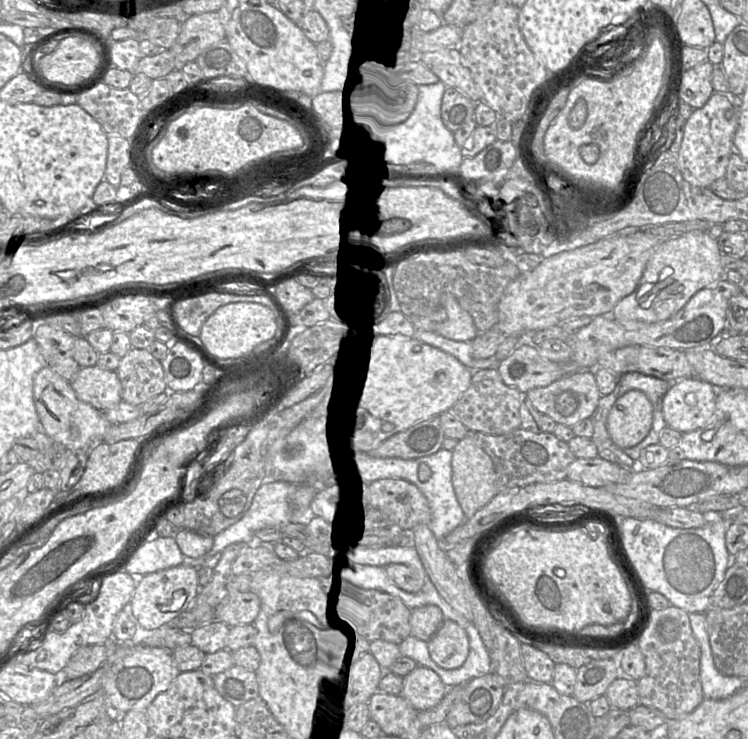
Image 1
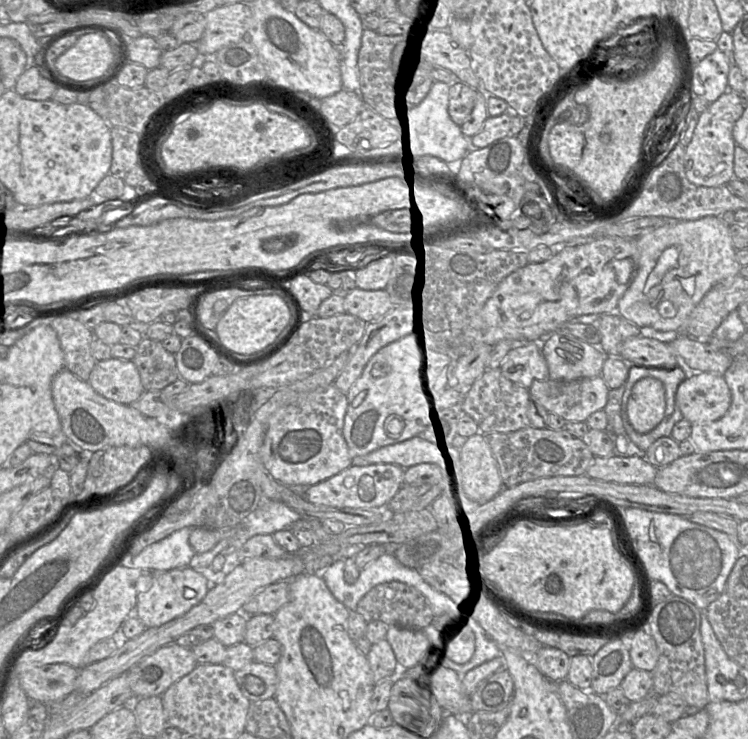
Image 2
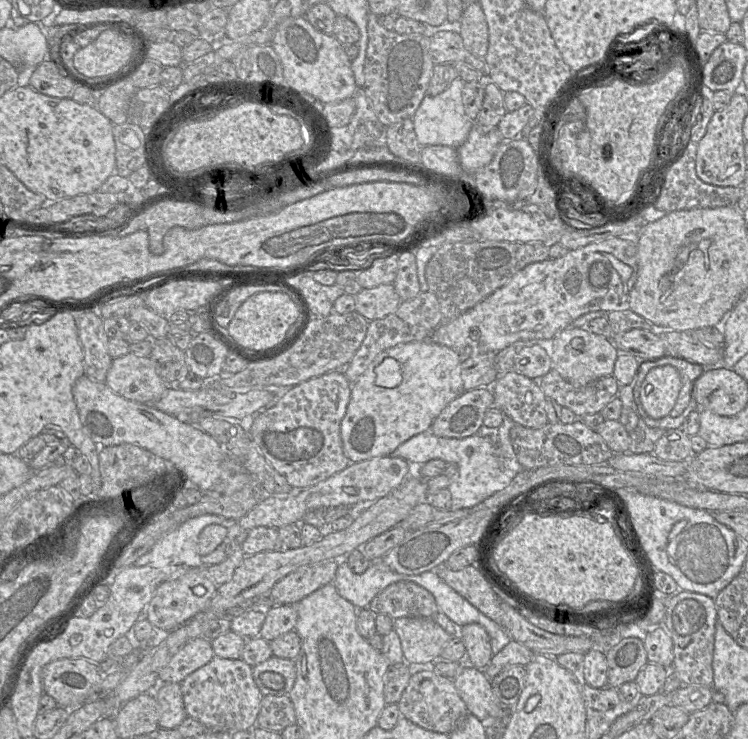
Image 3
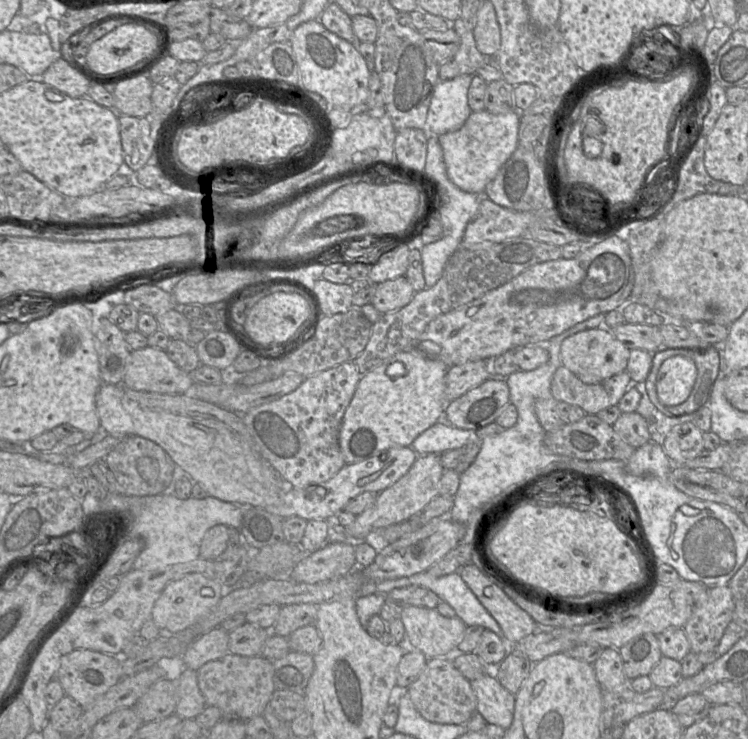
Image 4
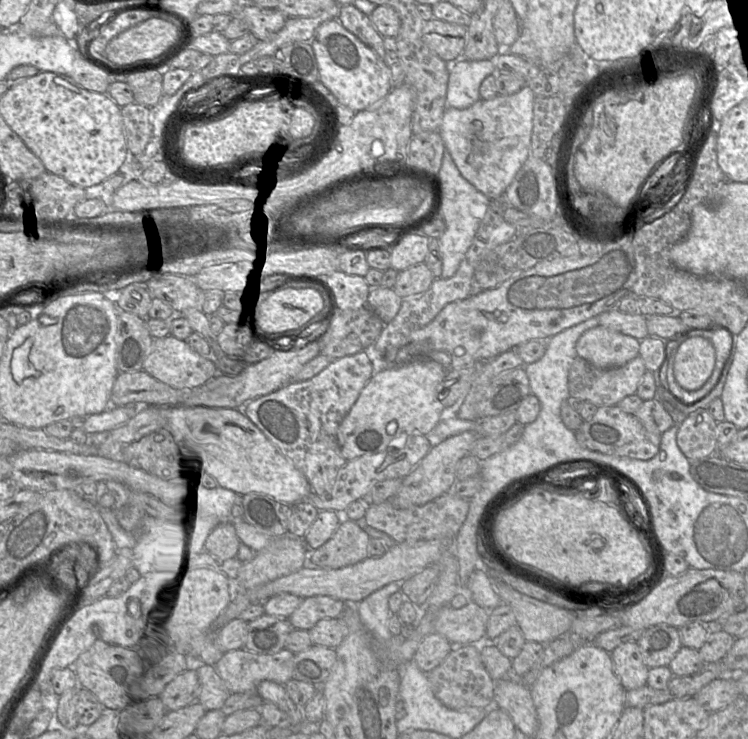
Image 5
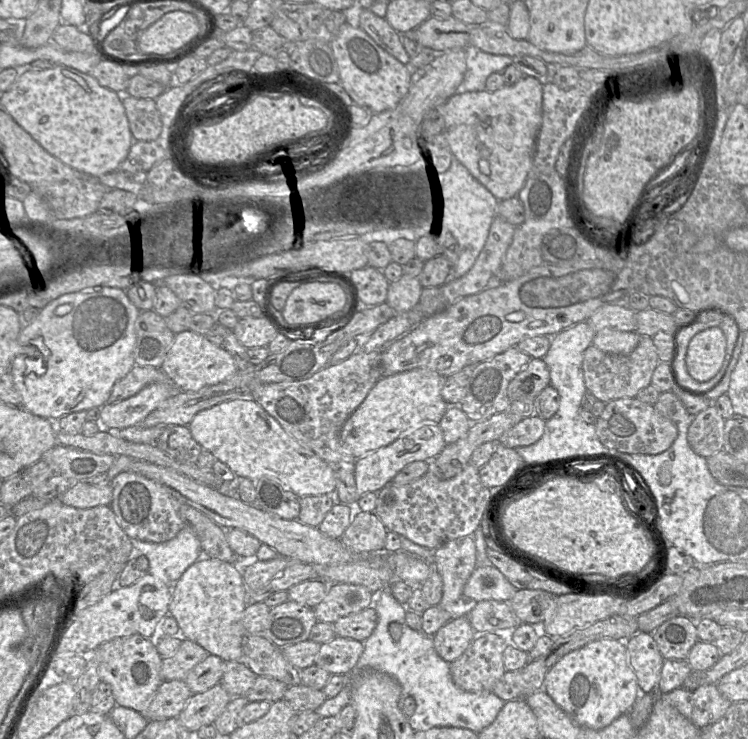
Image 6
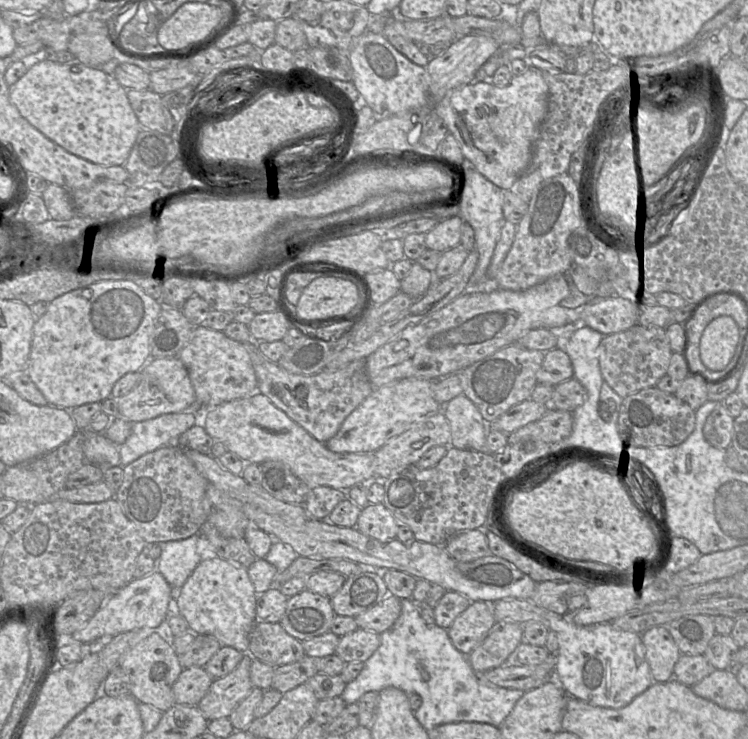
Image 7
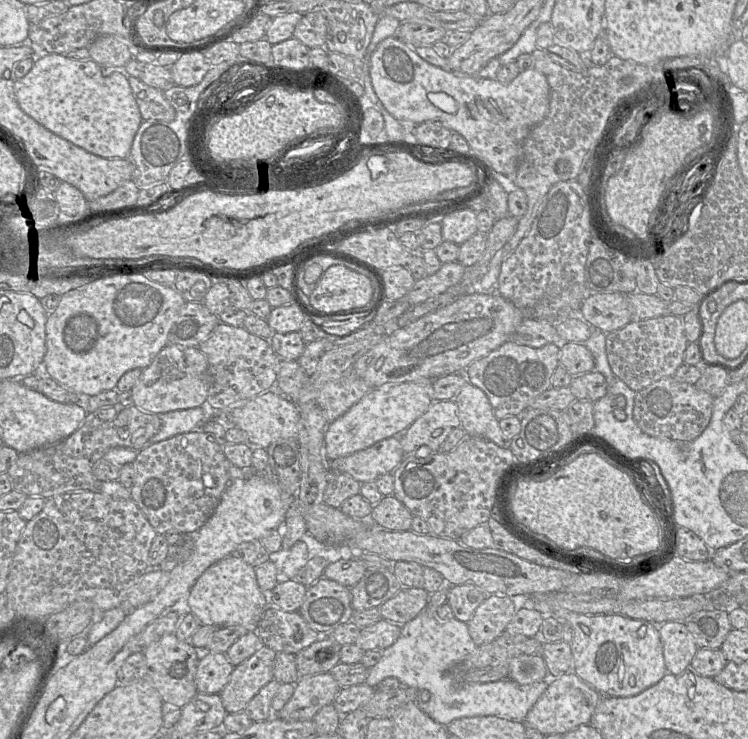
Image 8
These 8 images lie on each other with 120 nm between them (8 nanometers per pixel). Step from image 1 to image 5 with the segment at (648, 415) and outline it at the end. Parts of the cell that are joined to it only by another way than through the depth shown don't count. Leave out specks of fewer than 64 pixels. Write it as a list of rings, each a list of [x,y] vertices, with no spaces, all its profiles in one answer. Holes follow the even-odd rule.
[[[693,336],[684,344],[680,342],[665,349],[665,360],[659,369],[660,384],[674,394],[668,382],[671,368],[671,376],[680,389],[698,390],[711,376],[715,362],[712,343],[704,337]]]

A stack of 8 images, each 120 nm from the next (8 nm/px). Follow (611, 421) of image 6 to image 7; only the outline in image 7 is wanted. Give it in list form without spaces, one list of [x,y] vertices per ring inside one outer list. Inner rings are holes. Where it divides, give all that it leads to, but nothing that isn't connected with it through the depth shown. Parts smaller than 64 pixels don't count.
[[[656,386],[625,397],[620,406],[617,429],[625,445],[635,447],[675,446],[681,444],[695,428],[695,410]]]

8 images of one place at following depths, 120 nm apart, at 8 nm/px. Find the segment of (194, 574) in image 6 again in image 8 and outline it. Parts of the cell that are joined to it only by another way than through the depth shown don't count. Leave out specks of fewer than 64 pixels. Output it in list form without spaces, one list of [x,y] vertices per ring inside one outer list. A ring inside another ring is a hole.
[[[229,555],[206,569],[188,592],[188,606],[202,625],[215,627],[242,626],[255,630],[265,609],[267,594],[258,586],[255,567],[242,559]]]

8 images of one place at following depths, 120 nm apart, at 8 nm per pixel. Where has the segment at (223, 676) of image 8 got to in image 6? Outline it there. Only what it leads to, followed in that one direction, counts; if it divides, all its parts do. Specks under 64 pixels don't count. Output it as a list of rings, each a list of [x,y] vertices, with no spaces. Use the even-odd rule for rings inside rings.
[[[184,680],[163,681],[148,707],[141,713],[149,722],[177,717],[192,695]]]

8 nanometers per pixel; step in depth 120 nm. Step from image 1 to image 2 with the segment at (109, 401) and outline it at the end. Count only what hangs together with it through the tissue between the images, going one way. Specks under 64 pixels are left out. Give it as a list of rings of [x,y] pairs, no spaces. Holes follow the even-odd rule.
[[[110,358],[97,361],[87,382],[103,397],[130,405],[145,392],[132,360]]]

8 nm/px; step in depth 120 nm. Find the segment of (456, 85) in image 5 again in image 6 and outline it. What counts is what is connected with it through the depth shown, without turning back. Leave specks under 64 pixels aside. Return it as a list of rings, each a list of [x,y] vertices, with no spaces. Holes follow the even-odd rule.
[[[471,45],[465,48],[465,52],[466,72],[456,94],[485,90],[486,80],[492,73],[502,73],[513,63],[510,56],[485,53]]]

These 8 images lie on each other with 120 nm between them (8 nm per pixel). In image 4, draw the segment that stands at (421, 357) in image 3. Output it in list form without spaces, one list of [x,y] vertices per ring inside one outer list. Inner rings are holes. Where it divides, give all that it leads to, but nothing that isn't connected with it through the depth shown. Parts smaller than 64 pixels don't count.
[[[416,348],[400,351],[361,376],[339,429],[339,447],[345,463],[357,463],[378,456],[394,446],[411,446],[413,440],[438,421],[444,419],[448,402],[445,375],[448,366]]]

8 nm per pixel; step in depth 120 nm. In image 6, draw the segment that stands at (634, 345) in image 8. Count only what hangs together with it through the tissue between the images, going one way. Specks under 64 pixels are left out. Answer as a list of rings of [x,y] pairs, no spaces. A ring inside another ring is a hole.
[[[640,336],[637,347],[628,355],[612,355],[591,344],[583,354],[584,383],[587,391],[604,403],[634,398],[640,390],[651,384],[652,374],[659,363],[657,349],[649,336]]]

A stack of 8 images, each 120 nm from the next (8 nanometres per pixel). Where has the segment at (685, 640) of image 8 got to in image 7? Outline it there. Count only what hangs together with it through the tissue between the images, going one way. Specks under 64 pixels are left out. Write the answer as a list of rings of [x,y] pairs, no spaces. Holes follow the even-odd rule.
[[[655,626],[641,634],[646,659],[655,682],[666,682],[674,676],[674,666],[682,655],[665,626]]]

